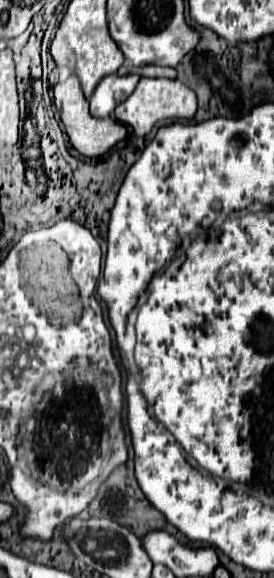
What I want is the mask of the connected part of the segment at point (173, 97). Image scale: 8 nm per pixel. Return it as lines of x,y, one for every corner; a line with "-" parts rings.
141,78
135,92
115,108
115,118
121,124
131,126
135,136
145,136
161,120
169,120
169,118
191,120
195,116
195,110
197,110
195,92
187,88
183,82
167,80
167,78

